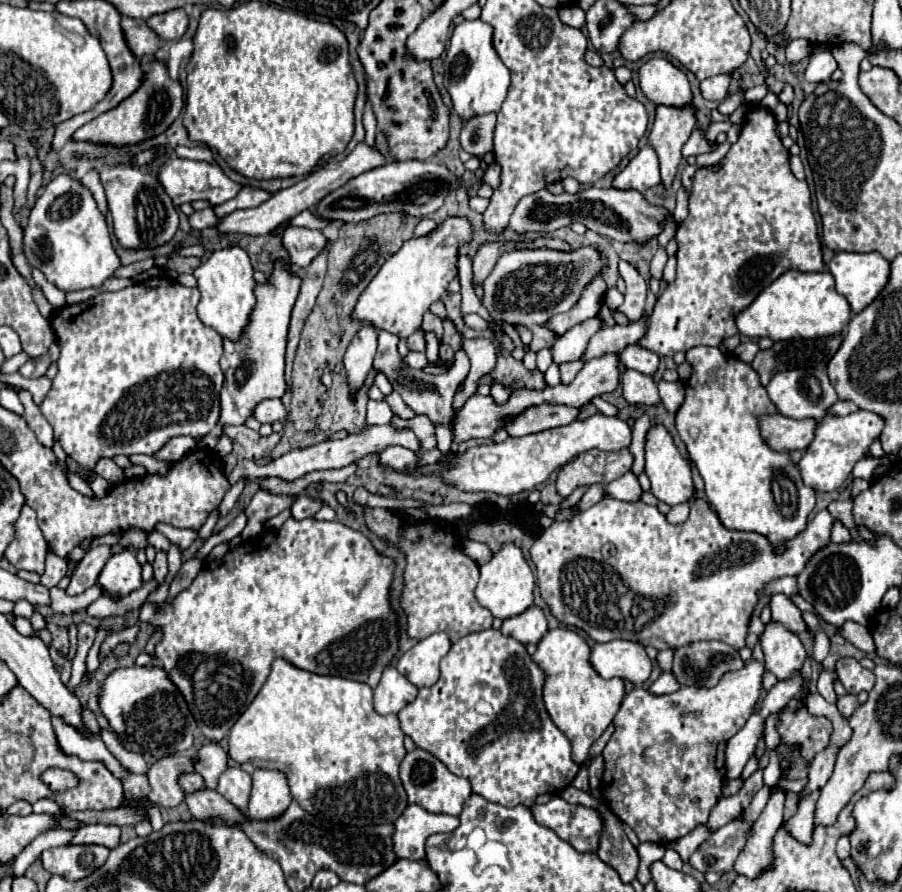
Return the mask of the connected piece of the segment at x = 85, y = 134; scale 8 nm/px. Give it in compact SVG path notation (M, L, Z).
M153 59L151 69L145 71L145 79L141 83L141 87L129 95L127 99L123 99L123 103L119 103L119 107L105 111L103 115L91 119L89 123L85 123L83 127L79 127L75 131L75 139L79 141L93 141L93 143L111 143L111 145L129 145L129 143L141 143L145 139L151 139L163 131L167 131L167 127L177 119L179 111L183 107L183 91L179 81L173 81L169 77L167 65L159 59Z

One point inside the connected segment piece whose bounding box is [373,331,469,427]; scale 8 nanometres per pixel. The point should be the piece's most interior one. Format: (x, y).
(432, 395)

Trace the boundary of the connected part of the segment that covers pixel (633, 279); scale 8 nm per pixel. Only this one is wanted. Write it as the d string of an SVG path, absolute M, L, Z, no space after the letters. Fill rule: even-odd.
M627 261L619 263L619 273L621 273L621 277L626 284L625 303L619 307L619 311L623 311L629 321L637 321L643 315L647 283L639 275L639 271Z

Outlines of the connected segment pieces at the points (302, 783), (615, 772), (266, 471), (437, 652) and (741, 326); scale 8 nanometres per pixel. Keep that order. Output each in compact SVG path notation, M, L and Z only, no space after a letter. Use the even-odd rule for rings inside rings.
M279 657L279 659L273 661L271 675L267 677L267 681L261 687L261 691L257 693L257 697L251 701L251 705L243 711L243 715L231 727L231 731L229 731L229 757L235 759L237 763L251 763L253 767L259 767L259 769L283 771L285 777L287 777L289 789L291 789L291 797L309 815L315 815L317 819L333 821L333 823L343 823L343 825L381 825L381 823L393 823L403 813L403 809L407 807L407 793L405 793L405 789L401 785L401 779L399 779L399 763L401 763L401 759L405 755L403 737L405 735L403 735L403 731L399 727L397 715L393 715L393 713L391 715L379 715L373 709L373 689L367 683L303 671L303 669L291 665L287 659Z
M747 661L743 669L739 671L729 671L727 675L721 677L721 681L707 689L707 687L681 687L679 691L675 693L667 693L667 695L651 695L647 689L643 687L635 687L631 693L625 695L617 715L613 717L613 725L615 725L615 731L611 735L611 739L607 741L605 749L603 749L603 763L605 763L605 769L603 769L603 777L601 777L601 797L605 799L607 807L623 821L627 823L635 835L639 837L639 841L651 841L651 843L669 843L669 841L677 841L679 837L691 833L697 825L703 825L707 823L707 817L711 813L711 809L717 805L721 793L723 793L723 785L725 785L725 777L727 777L727 769L725 769L725 749L727 749L727 741L745 725L745 721L749 719L749 715L753 713L755 709L755 703L759 699L759 693L761 693L761 677L763 677L763 671L765 671L765 665L761 661ZM651 699L653 699L653 707L655 707L655 715L661 717L661 721L651 727Z
M373 425L369 427L365 433L357 433L357 435L347 435L345 439L335 439L335 441L325 441L325 443L319 443L319 445L313 445L313 447L307 447L307 449L295 449L295 451L289 451L285 453L283 457L275 459L273 463L267 463L265 467L249 461L249 459L243 459L235 465L235 469L229 473L229 483L237 483L239 479L243 477L283 477L283 479L297 479L305 473L311 473L311 471L317 471L317 469L339 469L339 467L345 467L349 463L355 463L359 457L367 455L367 453L381 453L387 445L403 445L411 451L417 451L419 449L419 441L417 437L413 435L413 431L395 431L391 425Z
M433 633L399 657L397 671L417 687L431 687L439 681L439 661L451 645L447 633Z
M787 271L765 287L755 301L737 315L737 329L747 337L771 337L773 341L787 339L815 339L837 335L847 327L851 319L851 307L843 295L837 293L833 277L825 273L801 273Z

